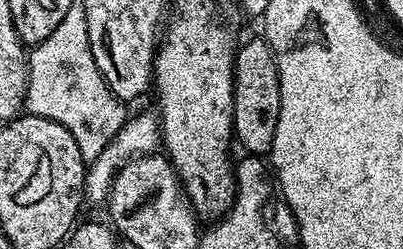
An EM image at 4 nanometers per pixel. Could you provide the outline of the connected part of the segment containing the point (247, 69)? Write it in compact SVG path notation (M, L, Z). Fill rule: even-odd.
M265 37L250 38L237 47L234 55L234 138L250 156L269 155L272 140L276 140L276 124L280 124L280 72L276 56Z

